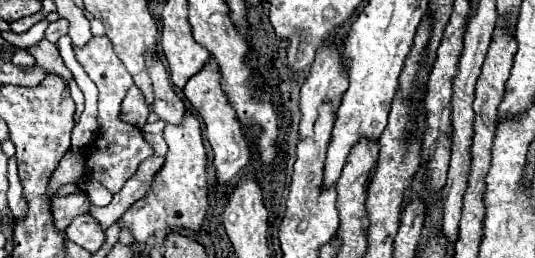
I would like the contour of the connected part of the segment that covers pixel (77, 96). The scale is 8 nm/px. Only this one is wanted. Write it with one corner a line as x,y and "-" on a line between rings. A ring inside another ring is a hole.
74,79
68,81
68,87
70,87
70,95
72,95
74,103
76,103
76,115
80,115
80,111
84,109
84,97
82,97
82,91
78,89
78,85
76,85

